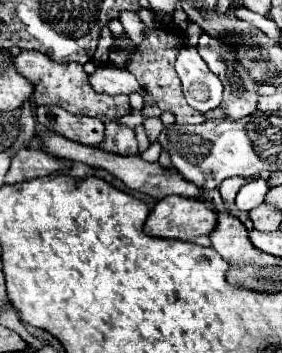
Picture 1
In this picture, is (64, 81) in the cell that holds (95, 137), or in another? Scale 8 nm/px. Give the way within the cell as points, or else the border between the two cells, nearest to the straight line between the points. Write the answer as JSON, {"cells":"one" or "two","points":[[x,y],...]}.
{"cells":"two","points":[[35,107],[46,105],[60,106],[61,108],[64,108],[65,110],[67,110],[67,112],[70,112],[71,114],[97,117],[105,122]]}

